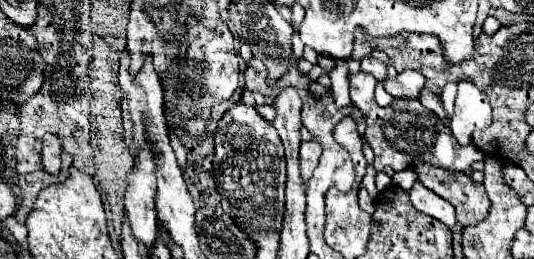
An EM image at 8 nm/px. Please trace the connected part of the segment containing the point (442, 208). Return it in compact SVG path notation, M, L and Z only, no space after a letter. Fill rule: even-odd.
M415 181L415 185L411 187L409 195L411 195L413 207L419 213L433 217L433 219L445 223L447 227L453 227L457 223L455 209L451 209L451 205L447 205L447 201L435 197L435 193L431 193L429 189L423 189L423 185L419 185L419 181Z

